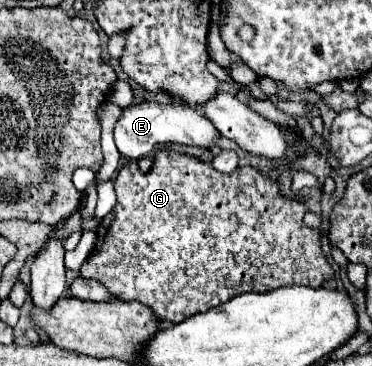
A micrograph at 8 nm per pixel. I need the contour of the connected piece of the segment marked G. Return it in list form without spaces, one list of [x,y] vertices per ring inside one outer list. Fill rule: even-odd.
[[[158,150],[156,156],[154,156],[154,164],[150,168],[150,172],[142,174],[138,170],[138,164],[132,160],[130,164],[126,164],[116,180],[114,180],[114,188],[116,188],[116,196],[118,196],[118,202],[116,206],[112,208],[112,212],[100,220],[100,226],[96,230],[96,246],[92,250],[92,254],[88,256],[88,260],[82,264],[80,268],[80,276],[84,278],[94,278],[98,282],[102,282],[102,286],[106,286],[106,290],[110,290],[110,294],[116,294],[118,300],[138,300],[142,302],[144,306],[150,306],[150,310],[154,310],[156,318],[162,320],[162,322],[172,322],[172,324],[178,324],[194,314],[200,314],[200,312],[206,312],[210,308],[216,308],[218,304],[238,296],[238,294],[246,294],[246,292],[268,292],[268,290],[276,290],[276,288],[282,288],[282,286],[290,286],[290,284],[298,284],[298,286],[310,286],[310,288],[318,288],[318,286],[324,286],[326,280],[332,280],[336,278],[334,274],[334,268],[332,264],[328,262],[328,256],[322,248],[322,242],[320,242],[320,230],[318,230],[318,236],[316,236],[316,228],[308,228],[304,226],[302,222],[302,216],[304,212],[308,210],[304,204],[296,202],[294,198],[288,198],[288,196],[282,196],[278,192],[278,184],[266,176],[262,176],[258,170],[254,170],[252,166],[242,166],[238,170],[234,170],[232,174],[222,174],[218,170],[214,170],[210,164],[202,164],[198,162],[196,158],[192,156],[186,156],[186,154],[178,154],[174,150]]]

